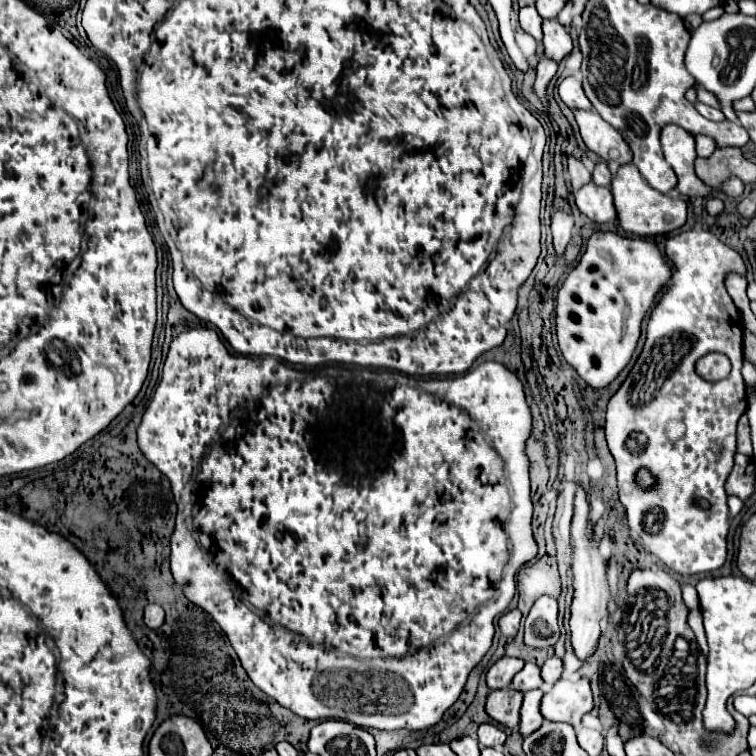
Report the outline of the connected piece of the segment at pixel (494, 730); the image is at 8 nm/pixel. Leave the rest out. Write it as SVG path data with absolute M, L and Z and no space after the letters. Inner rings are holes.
M483 723L479 727L479 743L485 745L485 747L501 747L505 743L505 731L499 729L497 725L491 725L491 723Z

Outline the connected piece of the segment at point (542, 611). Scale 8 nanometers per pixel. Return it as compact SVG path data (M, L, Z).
M539 597L525 621L525 643L529 647L553 647L559 639L557 601L553 597Z

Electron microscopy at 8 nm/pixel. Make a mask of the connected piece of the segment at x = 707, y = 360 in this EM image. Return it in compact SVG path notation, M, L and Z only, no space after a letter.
M709 353L697 361L697 373L709 381L719 381L727 377L731 364L723 354Z

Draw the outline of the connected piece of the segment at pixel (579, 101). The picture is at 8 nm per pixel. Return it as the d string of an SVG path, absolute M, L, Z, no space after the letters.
M567 77L559 83L559 95L569 109L591 109L591 101L581 89L579 77Z

